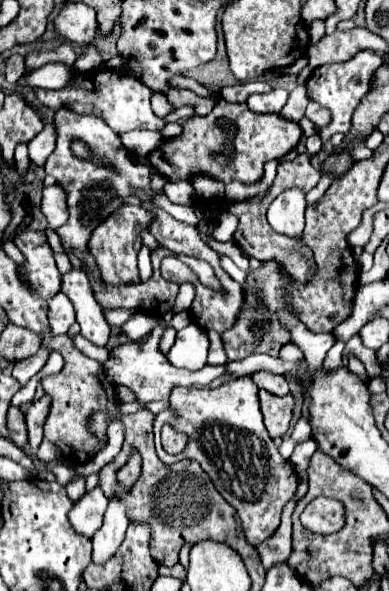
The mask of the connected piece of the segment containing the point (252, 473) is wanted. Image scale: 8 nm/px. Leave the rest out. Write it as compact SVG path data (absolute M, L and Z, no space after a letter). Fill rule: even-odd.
M237 377L219 385L217 389L173 387L169 407L157 413L153 419L153 435L159 457L165 463L175 463L181 459L199 461L221 497L235 507L245 539L251 545L263 543L277 531L281 511L285 503L295 497L299 485L293 465L279 455L275 443L267 435L267 429L261 421L257 391L259 389L251 377ZM165 421L189 437L187 447L179 455L167 455L161 447L159 433Z

